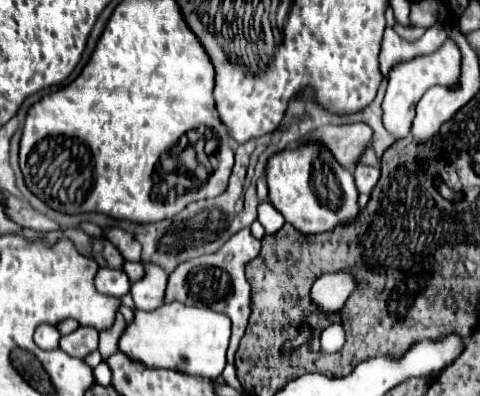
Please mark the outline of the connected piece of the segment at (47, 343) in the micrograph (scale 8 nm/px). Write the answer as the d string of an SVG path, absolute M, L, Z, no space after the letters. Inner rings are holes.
M41 324L37 330L35 330L35 344L41 348L41 350L55 350L59 348L59 330L53 326L53 324Z

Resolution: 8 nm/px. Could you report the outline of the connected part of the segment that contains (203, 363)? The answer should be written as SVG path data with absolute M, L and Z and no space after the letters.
M181 302L165 304L157 310L135 310L133 320L119 338L119 352L143 364L145 368L163 368L187 374L219 378L225 368L225 352L231 336L231 320L225 314L205 306L185 306Z

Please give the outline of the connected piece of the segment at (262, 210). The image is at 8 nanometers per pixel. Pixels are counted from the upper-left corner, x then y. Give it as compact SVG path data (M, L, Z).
M269 202L259 204L259 222L261 222L261 226L265 228L267 234L279 232L279 228L285 224L283 216L281 216Z

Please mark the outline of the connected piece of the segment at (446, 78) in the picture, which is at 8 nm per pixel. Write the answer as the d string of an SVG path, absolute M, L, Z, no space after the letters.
M445 42L437 52L427 54L427 56L417 56L409 62L397 64L391 74L389 74L389 84L387 84L387 94L383 98L383 126L385 130L395 138L403 140L409 136L409 128L413 122L413 108L421 100L421 96L431 88L431 86L447 86L453 88L459 82L459 72L461 72L461 52L455 42Z

